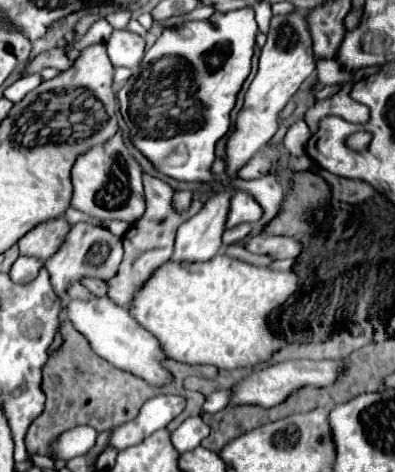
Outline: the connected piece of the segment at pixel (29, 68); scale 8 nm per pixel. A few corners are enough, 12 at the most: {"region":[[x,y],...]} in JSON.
{"region":[[62,48],[44,50],[26,64],[22,76],[72,64]]}

